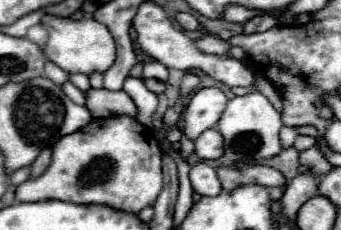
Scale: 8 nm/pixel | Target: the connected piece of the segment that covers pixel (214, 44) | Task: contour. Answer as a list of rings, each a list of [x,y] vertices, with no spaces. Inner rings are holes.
[[[211,35],[197,39],[195,45],[197,45],[197,49],[201,53],[215,53],[215,55],[221,55],[221,53],[225,53],[229,49],[229,45],[223,39],[217,39],[217,37],[211,37]]]

